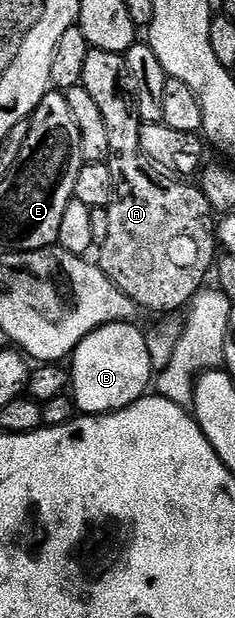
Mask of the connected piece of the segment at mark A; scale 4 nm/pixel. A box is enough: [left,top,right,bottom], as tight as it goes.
[83,49,216,314]

